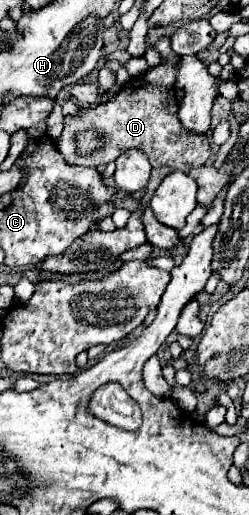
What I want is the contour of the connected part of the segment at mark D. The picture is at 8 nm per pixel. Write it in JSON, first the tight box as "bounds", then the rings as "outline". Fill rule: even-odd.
{"bounds":[57,38,211,204],"outline":[[[161,38],[155,46],[161,56],[163,62],[151,70],[147,70],[141,76],[133,76],[125,82],[123,90],[109,102],[99,104],[97,108],[81,108],[79,116],[67,116],[65,118],[65,132],[61,138],[57,138],[57,148],[59,152],[65,156],[65,160],[69,164],[79,164],[79,166],[105,166],[107,162],[119,158],[127,148],[139,148],[147,154],[147,158],[151,160],[153,172],[151,172],[151,180],[147,184],[147,196],[141,200],[141,204],[149,204],[155,188],[161,184],[161,180],[171,174],[173,170],[181,170],[185,174],[189,174],[191,168],[199,168],[207,162],[207,158],[211,156],[211,146],[207,136],[193,136],[193,132],[185,132],[185,128],[181,128],[181,122],[177,118],[177,98],[175,98],[175,72],[177,66],[175,62],[179,60],[177,54],[173,54],[169,38]],[[93,128],[95,132],[99,132],[101,136],[107,136],[109,144],[105,144],[105,148],[101,152],[97,152],[97,156],[91,156],[89,160],[81,160],[75,154],[73,148],[73,140],[75,134],[81,130]]]}

